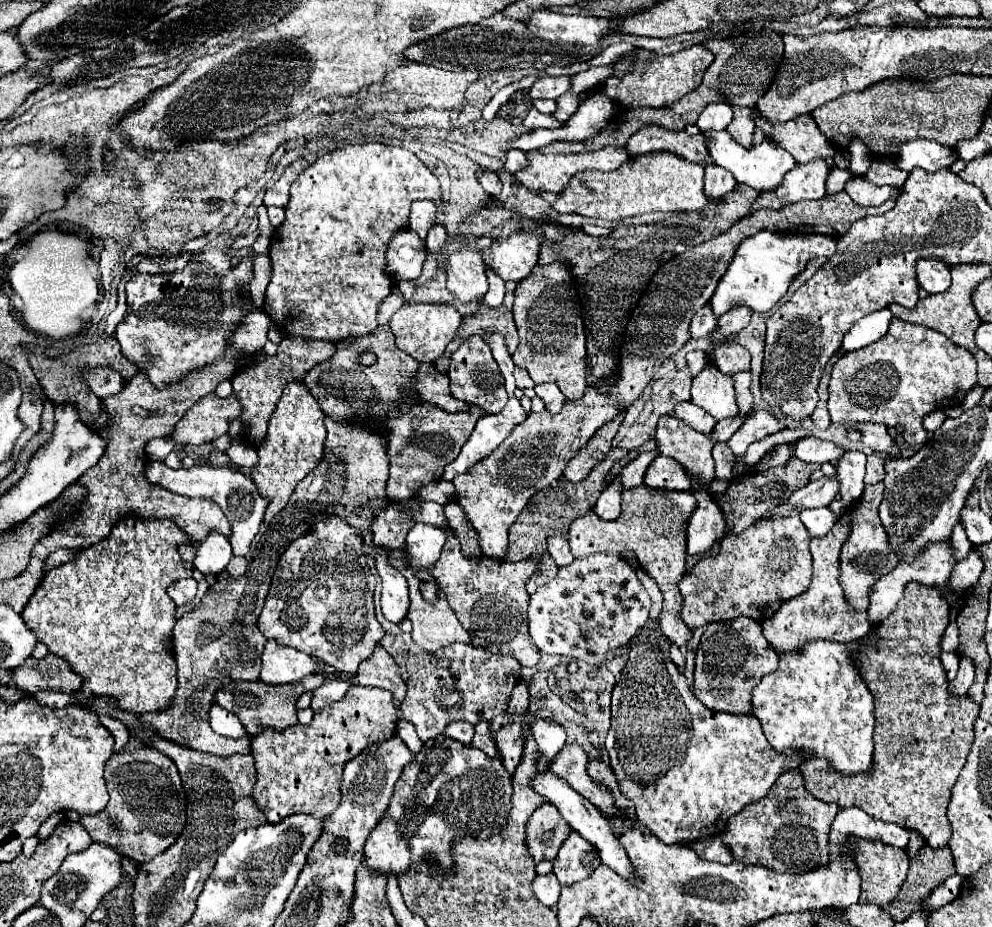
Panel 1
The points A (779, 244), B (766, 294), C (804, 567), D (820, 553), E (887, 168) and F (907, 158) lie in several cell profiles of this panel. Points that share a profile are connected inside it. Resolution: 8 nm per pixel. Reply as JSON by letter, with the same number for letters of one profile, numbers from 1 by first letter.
{"A":1,"B":1,"C":2,"D":3,"E":4,"F":5}

